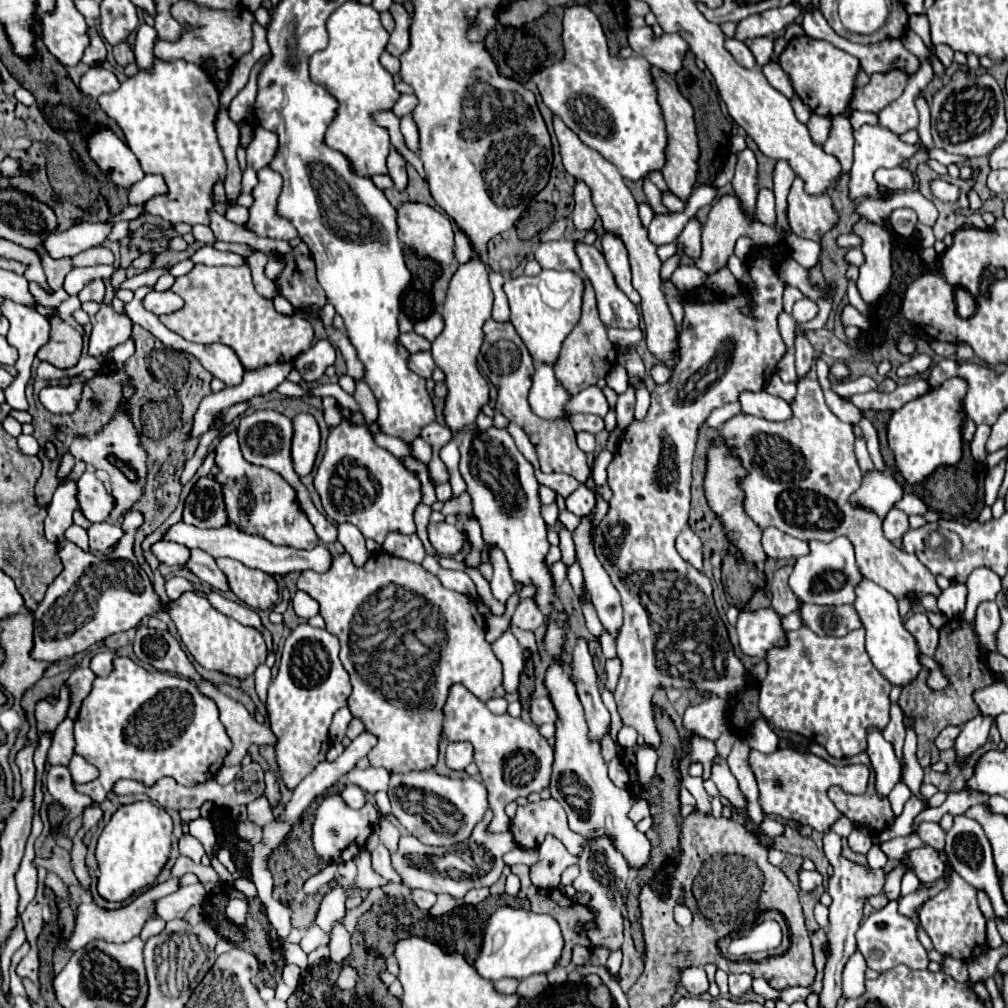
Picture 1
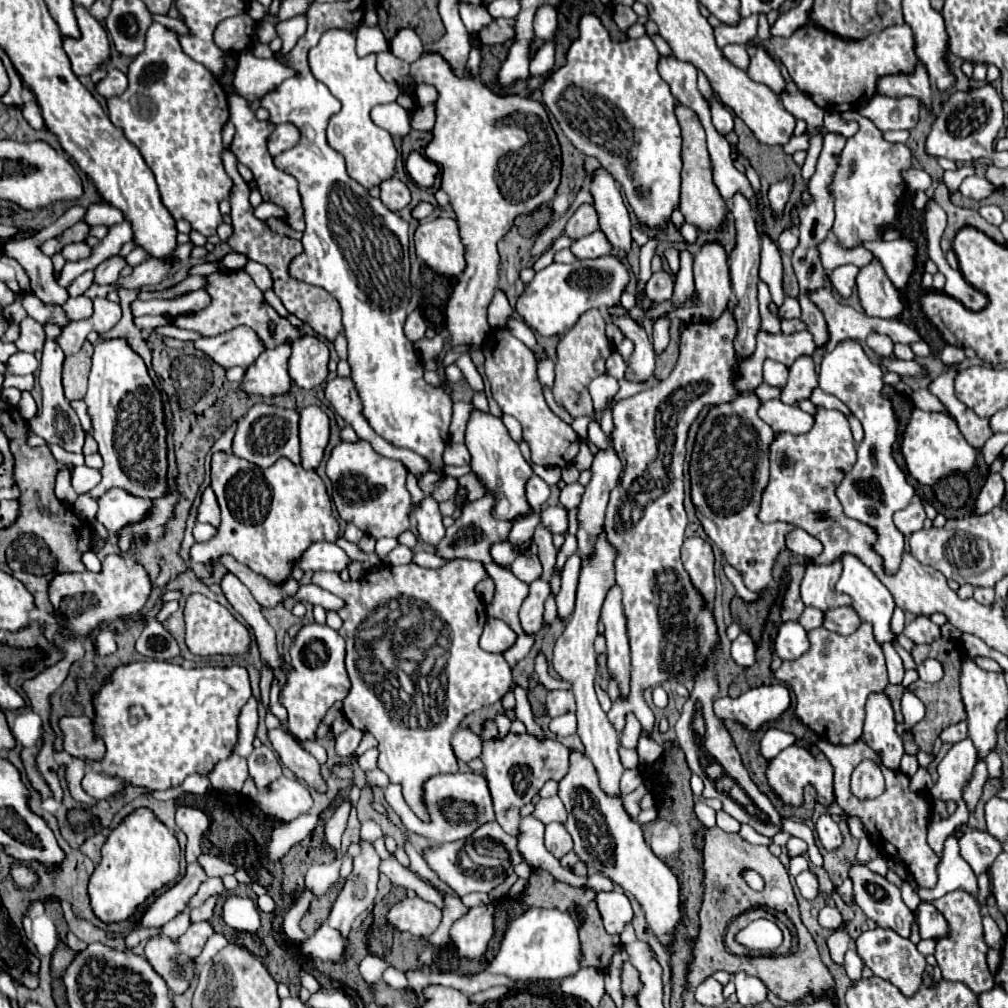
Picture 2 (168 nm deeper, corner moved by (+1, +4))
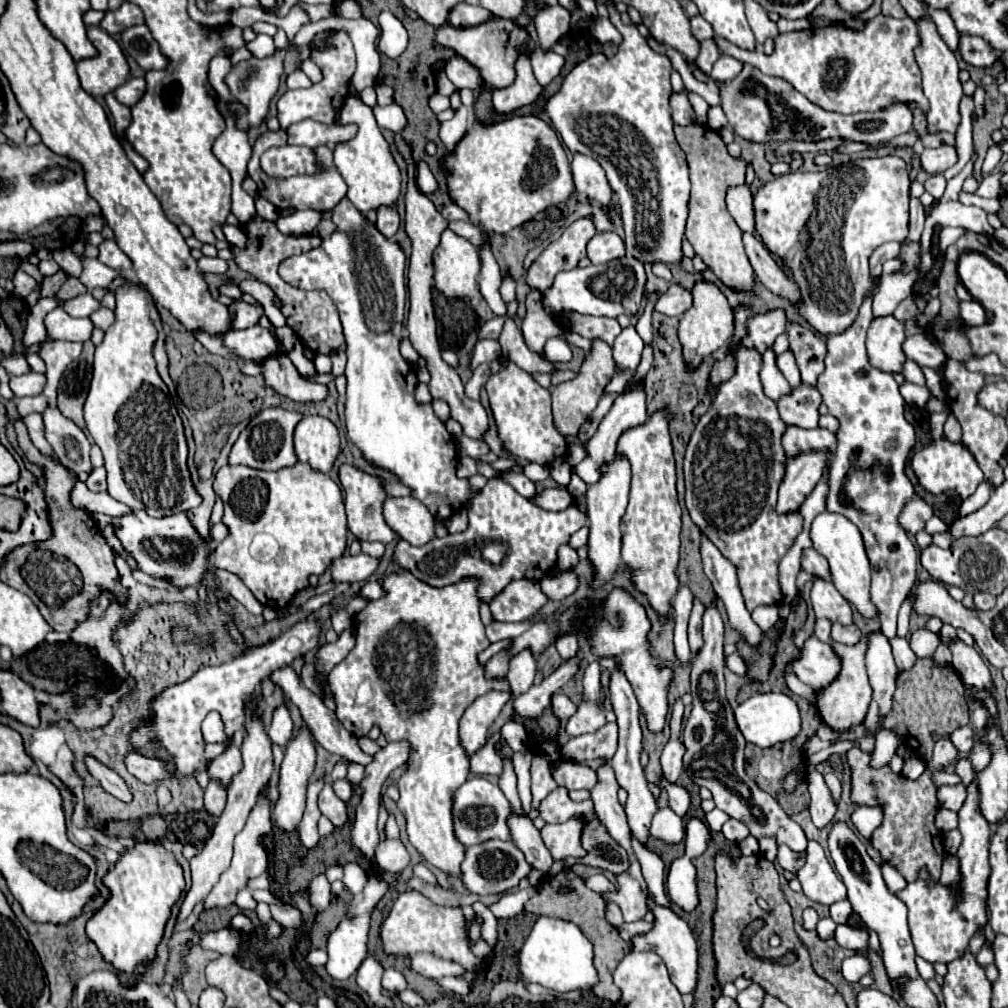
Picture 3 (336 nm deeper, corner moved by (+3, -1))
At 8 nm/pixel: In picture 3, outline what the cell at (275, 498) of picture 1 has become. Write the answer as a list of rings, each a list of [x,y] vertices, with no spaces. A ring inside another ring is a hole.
[[[298,462],[290,468],[282,468],[282,470],[276,470],[276,472],[266,472],[266,470],[254,470],[254,468],[248,468],[248,466],[224,466],[216,472],[216,478],[214,478],[214,492],[224,500],[224,518],[222,522],[228,526],[230,534],[224,542],[220,542],[214,550],[214,566],[216,568],[222,568],[222,570],[228,570],[232,574],[236,574],[250,590],[252,594],[258,598],[258,602],[262,606],[268,606],[268,608],[274,608],[274,610],[282,610],[286,606],[290,606],[290,602],[294,600],[296,592],[304,590],[310,586],[308,578],[312,574],[316,576],[322,576],[326,572],[326,568],[332,564],[332,560],[340,558],[346,550],[346,514],[344,514],[344,498],[342,498],[342,492],[340,492],[340,486],[326,474],[314,470],[312,466],[304,464],[304,462]]]

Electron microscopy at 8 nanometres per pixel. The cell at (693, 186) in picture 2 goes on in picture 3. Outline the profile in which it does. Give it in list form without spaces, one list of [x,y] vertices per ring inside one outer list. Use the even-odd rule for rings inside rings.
[[[690,124],[686,128],[682,126],[674,126],[674,134],[676,134],[676,142],[680,144],[680,148],[686,154],[688,166],[690,166],[690,180],[692,180],[692,194],[690,194],[690,216],[688,216],[688,224],[686,224],[686,238],[692,244],[694,252],[704,260],[704,264],[720,278],[722,284],[726,284],[728,288],[736,290],[736,292],[752,292],[754,284],[756,284],[756,274],[752,270],[752,264],[748,262],[748,256],[744,254],[744,246],[742,246],[742,230],[736,226],[734,218],[728,214],[726,208],[726,190],[732,186],[740,186],[744,184],[744,176],[746,176],[746,162],[732,158],[726,150],[726,144],[720,138],[714,138],[716,134],[712,134],[712,144],[708,140],[708,128],[700,126],[700,124]]]

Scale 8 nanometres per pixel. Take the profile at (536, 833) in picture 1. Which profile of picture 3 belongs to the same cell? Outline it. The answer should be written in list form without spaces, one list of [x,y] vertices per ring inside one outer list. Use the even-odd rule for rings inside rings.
[[[558,786],[554,792],[550,792],[542,804],[540,804],[540,818],[544,822],[566,822],[574,814],[594,814],[594,804],[591,799],[584,802],[572,802],[568,796],[568,788]]]

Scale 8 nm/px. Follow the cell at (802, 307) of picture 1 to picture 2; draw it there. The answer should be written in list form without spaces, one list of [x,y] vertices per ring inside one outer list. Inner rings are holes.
[[[786,297],[784,305],[778,309],[778,315],[780,315],[780,317],[786,317],[786,319],[800,317],[800,315],[802,315],[802,311],[800,311],[798,299],[796,299],[796,297]]]

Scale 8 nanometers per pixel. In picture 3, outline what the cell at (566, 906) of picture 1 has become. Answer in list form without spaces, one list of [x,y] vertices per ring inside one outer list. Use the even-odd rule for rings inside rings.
[[[564,870],[558,876],[546,878],[546,880],[540,882],[538,894],[526,902],[526,912],[536,914],[536,916],[550,916],[550,918],[568,920],[568,922],[574,922],[576,926],[580,926],[584,936],[592,940],[594,952],[596,952],[594,964],[596,964],[600,982],[594,986],[594,990],[598,990],[598,996],[610,996],[610,1002],[618,1002],[620,1000],[620,990],[612,982],[612,972],[616,970],[618,962],[624,958],[624,954],[628,950],[628,944],[620,938],[618,930],[608,924],[608,920],[604,916],[604,898],[600,894],[588,890],[584,886],[584,882],[572,870]],[[560,886],[570,886],[570,892],[568,894],[560,894],[558,892]]]

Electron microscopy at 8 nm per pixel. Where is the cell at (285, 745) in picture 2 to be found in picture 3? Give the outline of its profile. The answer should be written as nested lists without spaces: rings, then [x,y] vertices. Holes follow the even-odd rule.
[[[328,782],[324,786],[324,790],[320,792],[320,798],[318,798],[318,806],[322,810],[322,814],[334,824],[334,826],[344,826],[348,822],[348,812],[346,812],[346,802],[342,802],[334,790],[332,790],[332,784]]]

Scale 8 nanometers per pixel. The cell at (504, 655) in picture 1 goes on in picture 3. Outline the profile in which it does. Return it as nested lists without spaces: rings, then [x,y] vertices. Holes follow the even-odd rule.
[[[508,720],[508,722],[504,724],[504,728],[502,728],[500,734],[502,734],[502,738],[508,742],[508,746],[510,746],[514,752],[524,750],[524,746],[526,746],[526,730],[524,730],[522,724],[516,724],[516,722]]]

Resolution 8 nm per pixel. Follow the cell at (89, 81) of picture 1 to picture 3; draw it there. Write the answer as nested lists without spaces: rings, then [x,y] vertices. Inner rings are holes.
[[[130,78],[124,86],[120,86],[114,96],[118,102],[126,104],[126,106],[134,106],[142,96],[144,96],[144,90],[146,90],[146,80],[144,78]]]

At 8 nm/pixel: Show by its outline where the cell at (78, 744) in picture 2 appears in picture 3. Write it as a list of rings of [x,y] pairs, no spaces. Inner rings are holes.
[[[92,756],[86,758],[86,764],[88,764],[92,776],[94,776],[102,786],[104,786],[104,790],[108,790],[114,798],[122,800],[124,804],[130,804],[130,802],[132,802],[132,794],[130,794],[126,782],[124,782],[124,780],[122,780],[114,770],[108,770],[102,762],[94,760]]]

